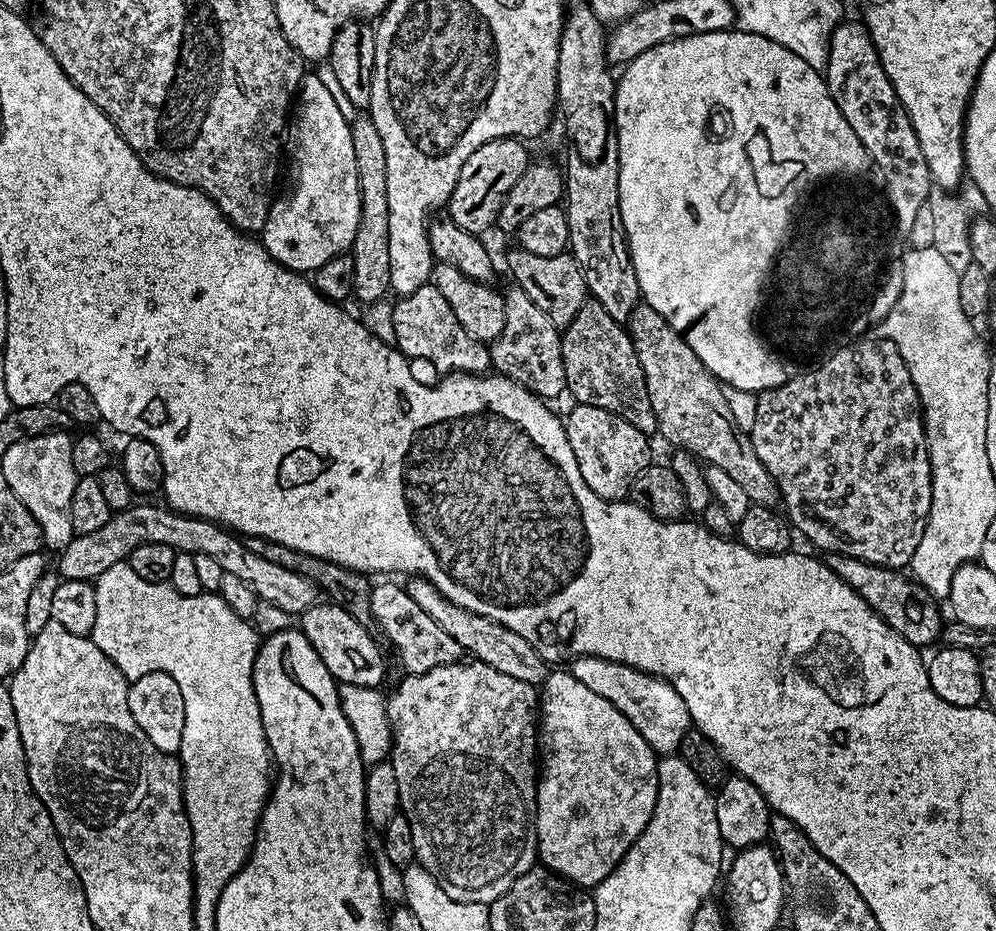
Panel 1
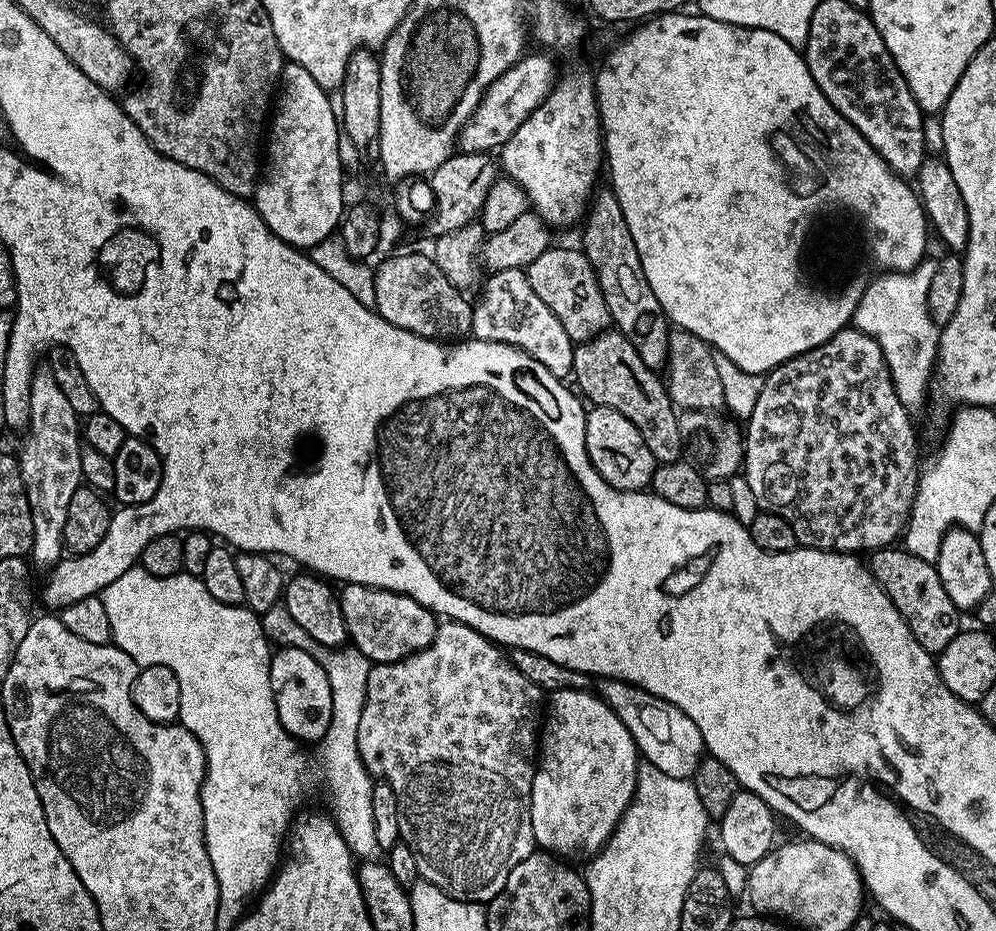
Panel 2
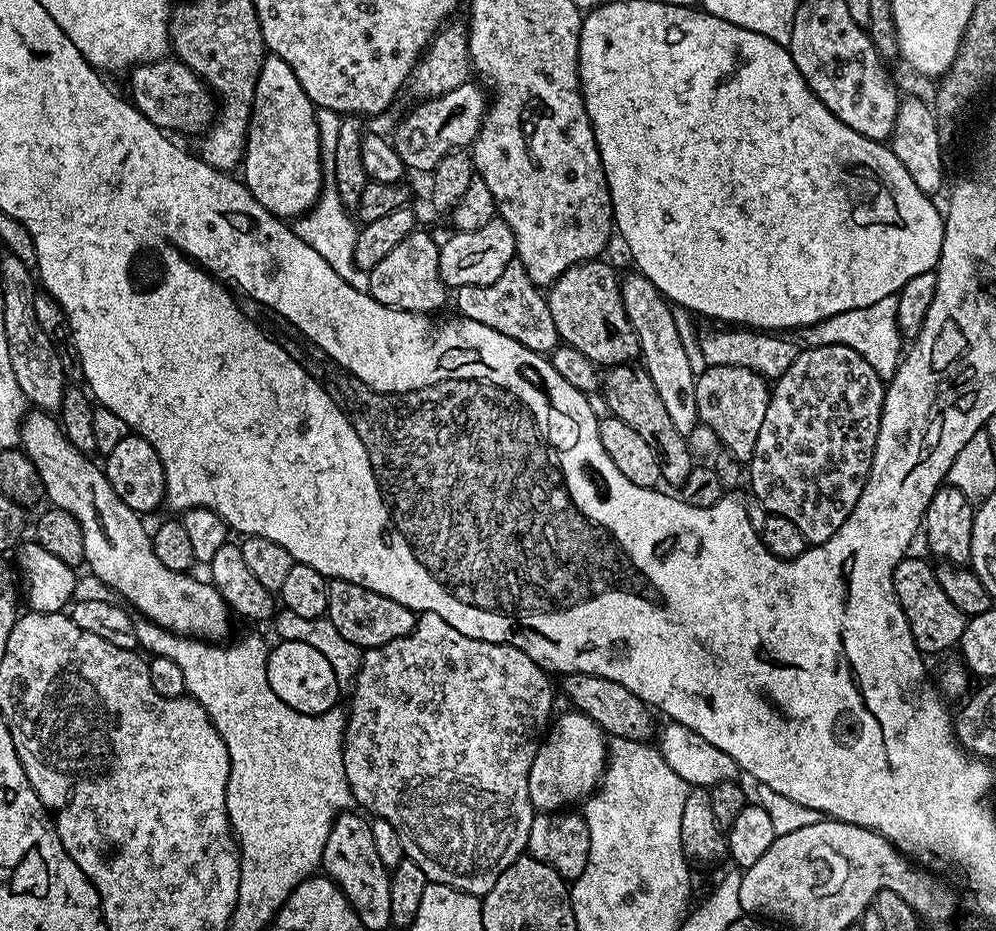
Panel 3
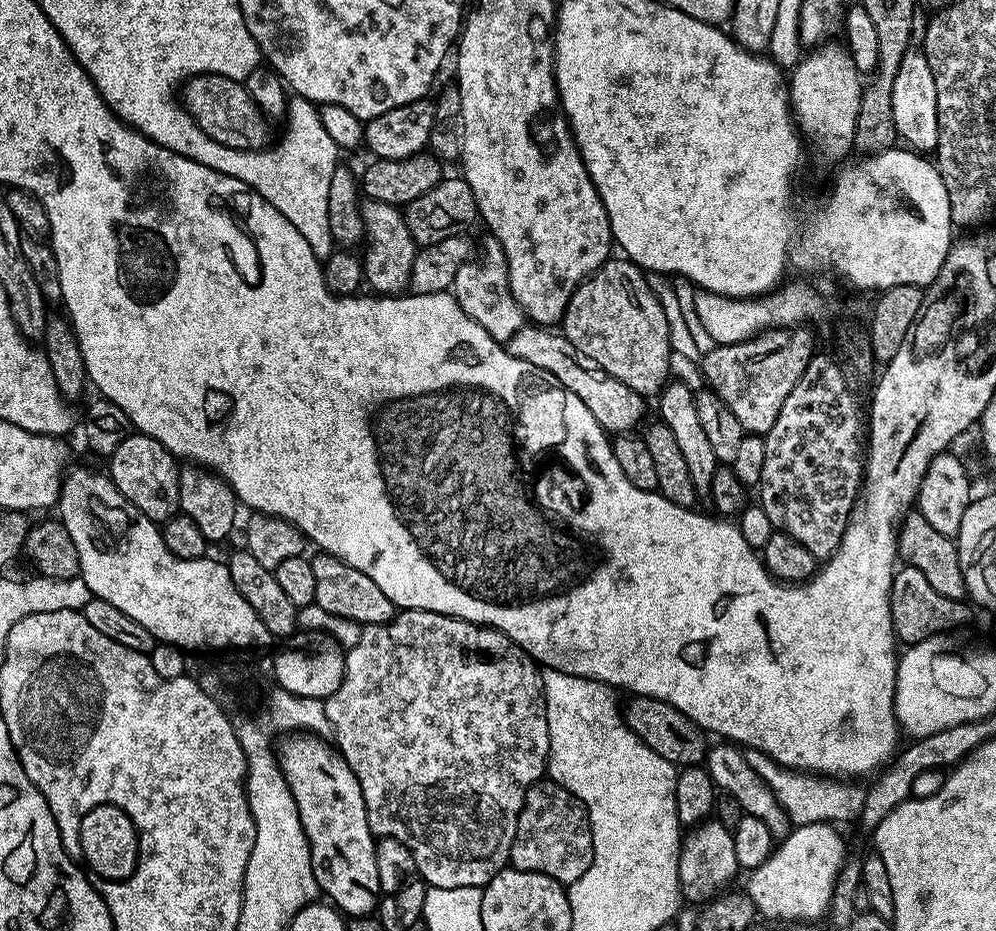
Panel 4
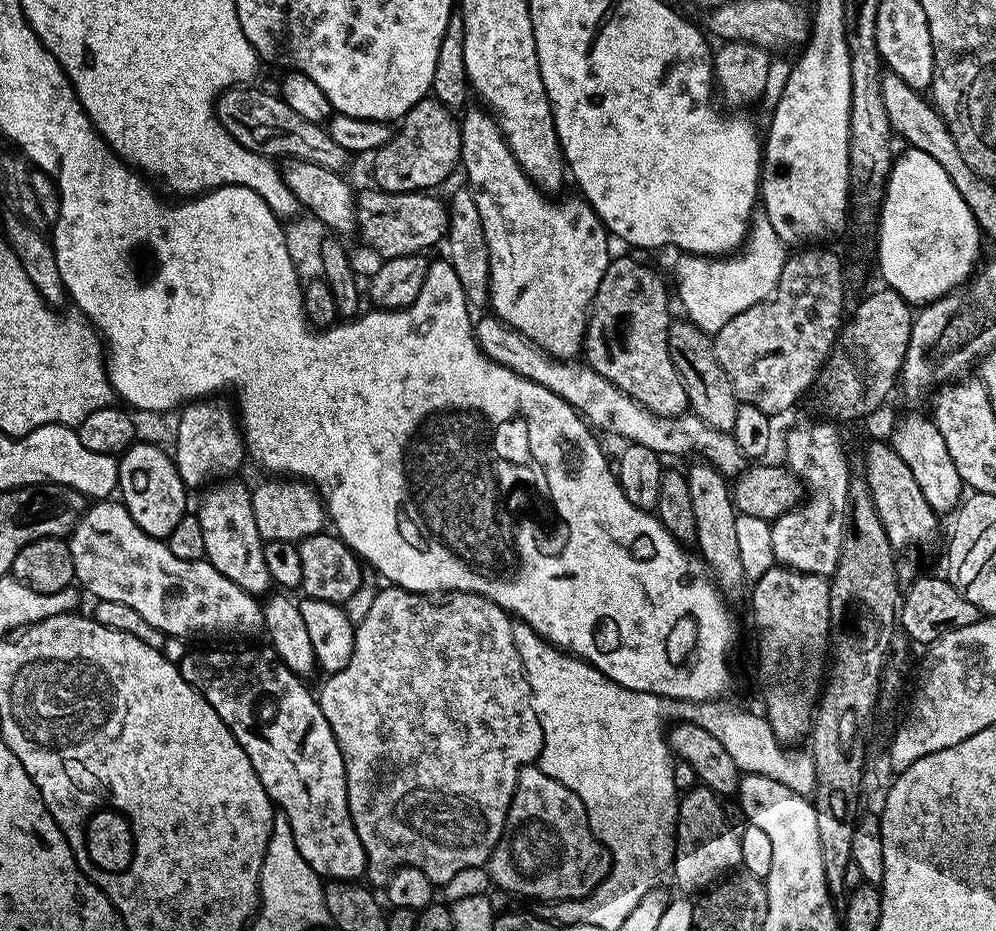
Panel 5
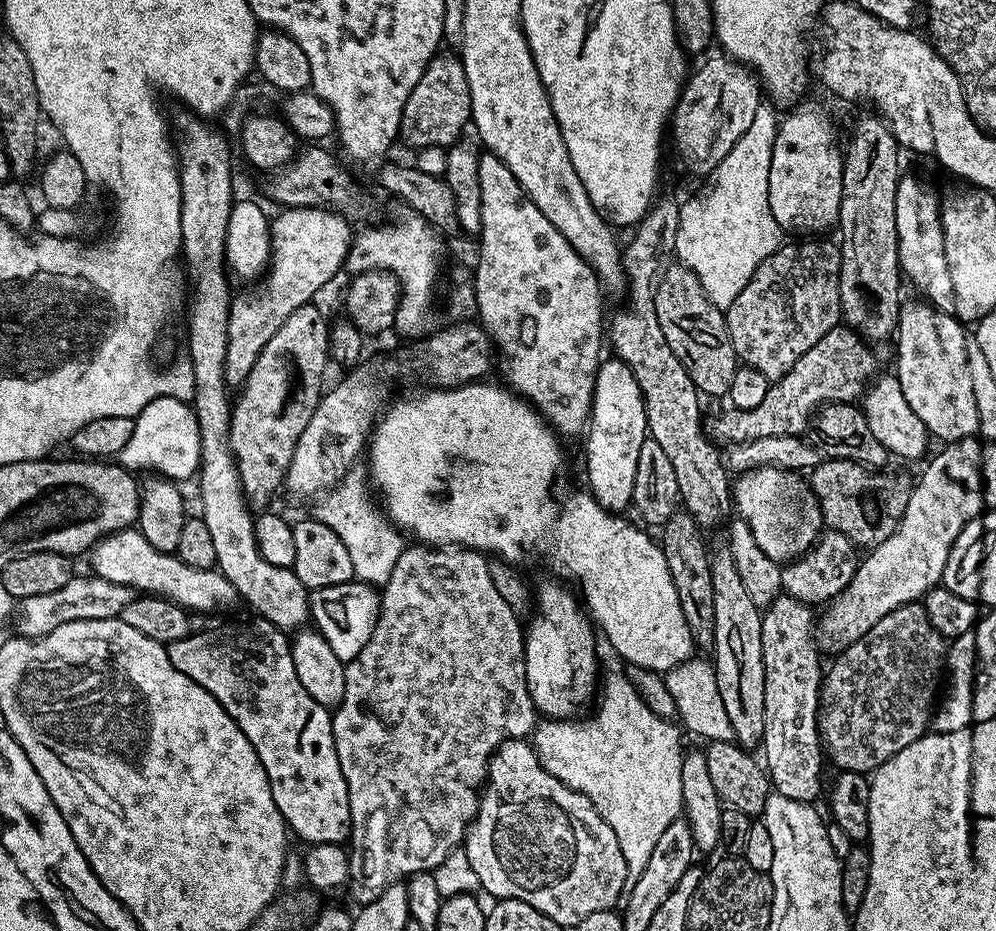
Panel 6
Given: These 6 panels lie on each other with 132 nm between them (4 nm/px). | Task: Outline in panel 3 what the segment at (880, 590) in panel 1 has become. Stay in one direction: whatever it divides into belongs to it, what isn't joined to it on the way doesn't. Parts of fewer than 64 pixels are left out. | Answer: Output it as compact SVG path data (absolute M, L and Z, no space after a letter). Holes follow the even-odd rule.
M909 554L898 562L898 566L892 575L892 592L896 596L896 601L902 606L902 610L906 614L906 622L910 626L910 634L914 634L914 642L918 646L918 650L922 654L928 652L948 652L957 647L964 633L964 627L968 625L969 617L962 614L962 610L958 610L958 606L954 606L954 602L950 602L950 598L946 598L946 593L942 591L942 586L938 586L938 578L936 577L935 567L924 560L919 560L915 554Z

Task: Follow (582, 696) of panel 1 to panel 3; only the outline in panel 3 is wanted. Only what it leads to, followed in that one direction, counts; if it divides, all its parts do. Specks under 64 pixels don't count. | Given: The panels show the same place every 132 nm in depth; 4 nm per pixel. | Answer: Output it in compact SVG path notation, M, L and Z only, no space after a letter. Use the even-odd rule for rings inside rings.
M575 710L567 711L555 717L534 758L534 766L530 766L530 798L533 809L540 812L558 812L575 805L572 804L575 800L580 802L591 796L608 763L606 733L586 714Z

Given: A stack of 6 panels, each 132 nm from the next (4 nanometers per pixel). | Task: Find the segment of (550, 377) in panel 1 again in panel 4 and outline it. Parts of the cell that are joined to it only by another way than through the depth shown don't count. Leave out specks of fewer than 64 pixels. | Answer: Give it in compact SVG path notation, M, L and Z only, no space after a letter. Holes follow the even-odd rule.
M490 234L485 235L485 240L478 244L478 255L467 260L462 270L454 274L454 282L450 291L452 297L458 302L458 306L466 310L469 318L478 322L478 326L482 326L482 330L486 330L486 334L490 334L490 338L494 338L499 344L507 345L508 340L514 338L514 334L518 334L518 330L522 330L525 326L526 317L522 306L518 306L510 290L506 254L498 238Z

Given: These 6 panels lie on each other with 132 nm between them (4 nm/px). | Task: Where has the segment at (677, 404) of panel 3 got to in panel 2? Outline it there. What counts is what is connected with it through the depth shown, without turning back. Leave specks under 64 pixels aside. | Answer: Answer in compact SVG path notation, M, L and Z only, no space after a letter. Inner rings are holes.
M600 190L593 195L582 221L583 228L582 251L586 258L590 258L590 266L594 266L598 286L602 286L602 298L606 298L615 331L624 335L626 342L638 350L638 358L642 358L646 366L653 370L663 369L668 363L670 321L662 310L662 302L654 298L650 282L646 282L638 246L634 246L634 238L630 238L630 226L626 226L622 206L614 193Z

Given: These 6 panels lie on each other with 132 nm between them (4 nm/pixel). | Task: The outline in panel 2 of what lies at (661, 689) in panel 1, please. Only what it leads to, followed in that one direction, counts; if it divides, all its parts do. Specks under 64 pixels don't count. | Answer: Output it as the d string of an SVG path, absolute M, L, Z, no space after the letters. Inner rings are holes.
M601 679L599 684L600 699L611 706L622 726L630 730L637 753L647 763L658 766L662 774L670 774L670 778L691 780L698 770L698 762L706 755L704 739L698 726L694 726L694 722L690 722L690 718L686 718L686 714L682 714L682 710L678 710L673 704L665 704L662 698L637 688L634 684L605 679Z

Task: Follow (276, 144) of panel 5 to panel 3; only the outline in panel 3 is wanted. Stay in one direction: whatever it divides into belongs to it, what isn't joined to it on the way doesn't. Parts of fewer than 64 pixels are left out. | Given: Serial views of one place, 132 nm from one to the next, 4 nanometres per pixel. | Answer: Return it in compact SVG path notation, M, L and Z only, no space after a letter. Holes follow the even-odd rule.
M165 58L138 64L131 69L128 80L130 103L154 126L176 132L203 133L212 127L218 111L218 100L200 75L181 60ZM132 95L132 96L131 96ZM173 128L173 130L171 129ZM176 131L176 132L175 132Z

